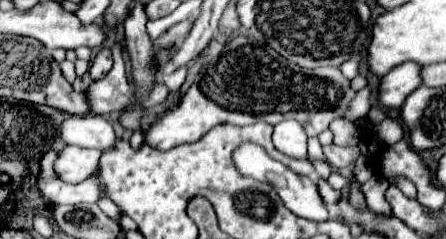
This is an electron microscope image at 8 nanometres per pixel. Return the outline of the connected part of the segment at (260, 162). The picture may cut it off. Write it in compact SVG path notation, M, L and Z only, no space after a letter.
M241 144L235 150L233 160L235 160L235 166L239 168L239 172L243 172L243 176L251 176L255 180L269 182L275 188L275 192L281 196L281 200L285 202L285 206L293 214L297 214L301 218L307 218L307 220L313 220L313 222L323 222L323 220L329 218L329 212L327 212L327 208L325 208L319 192L317 192L317 184L311 178L307 178L307 176L295 174L293 170L289 170L283 164L279 164L277 160L271 160L267 156L267 152L263 152L263 148L259 148L257 144Z

